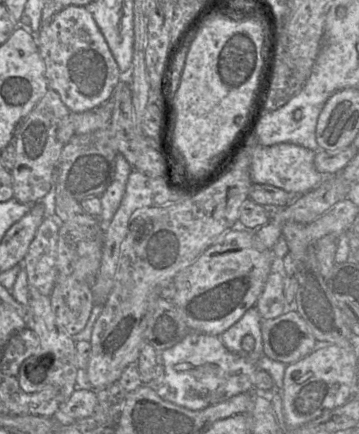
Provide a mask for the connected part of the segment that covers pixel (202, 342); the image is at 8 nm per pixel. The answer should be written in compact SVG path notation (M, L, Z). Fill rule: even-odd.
M256 307L248 309L244 315L220 336L200 332L190 332L179 343L171 348L158 352L158 362L165 366L164 380L155 387L157 394L164 400L190 410L201 410L208 406L223 402L240 393L252 392L258 361L263 356L261 334L262 318ZM247 330L255 340L254 349L246 355L229 351L220 338ZM182 362L192 364L193 369L176 371L175 365Z

